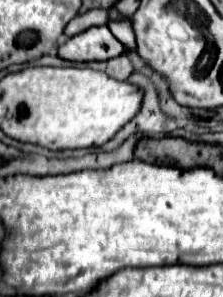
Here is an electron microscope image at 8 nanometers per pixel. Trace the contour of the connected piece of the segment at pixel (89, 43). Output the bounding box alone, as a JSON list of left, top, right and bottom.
[57,25,125,61]

